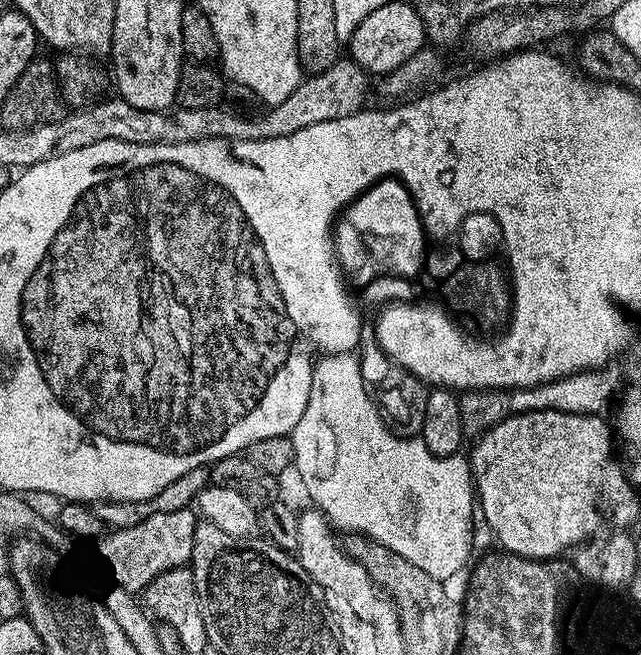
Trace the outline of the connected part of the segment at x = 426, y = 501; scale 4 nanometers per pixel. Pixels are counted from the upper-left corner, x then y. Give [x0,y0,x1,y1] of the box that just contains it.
[290,352,474,582]

